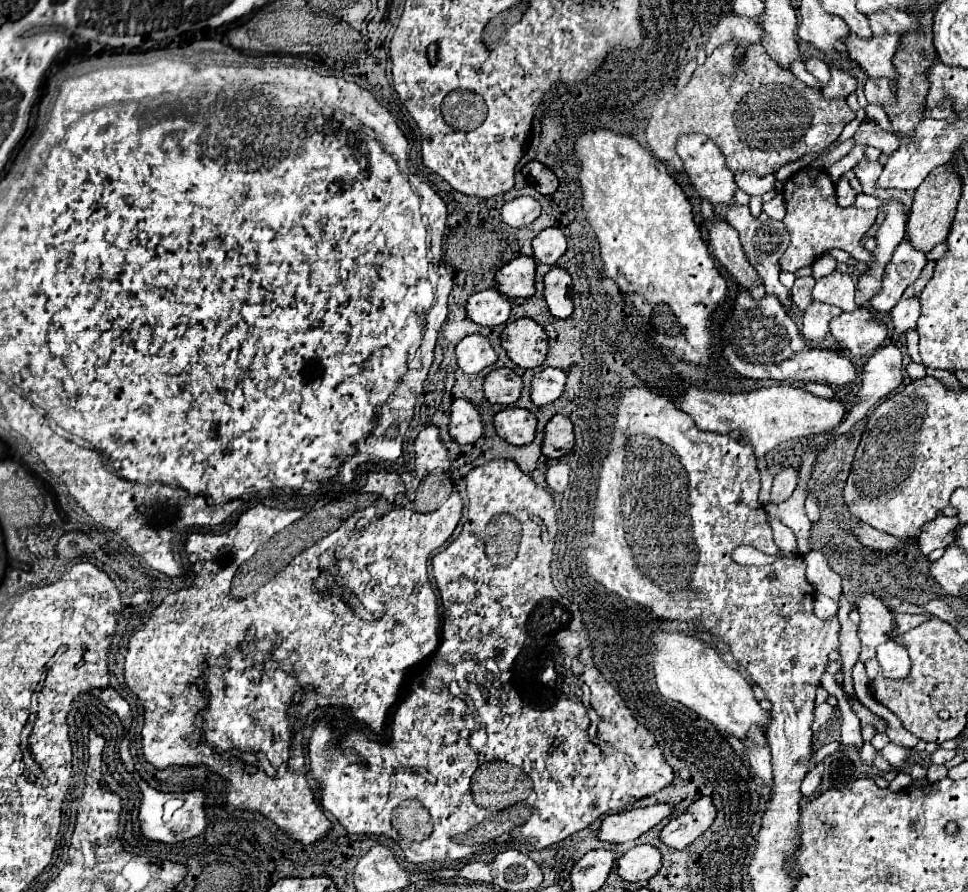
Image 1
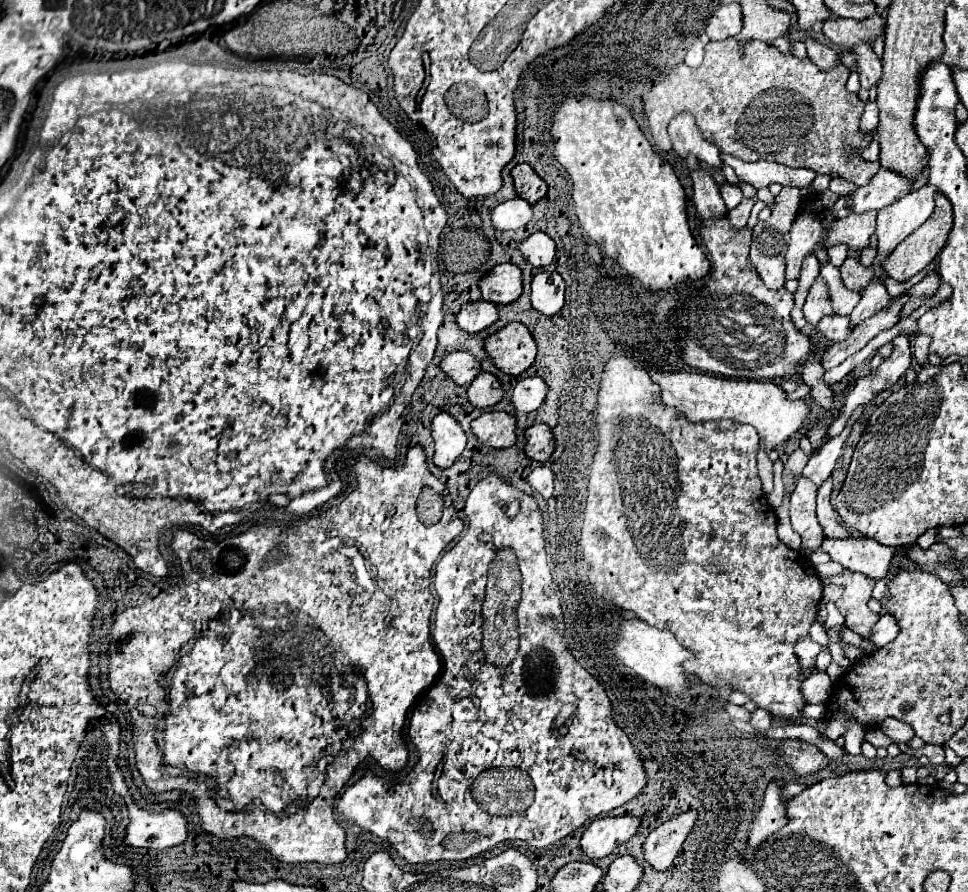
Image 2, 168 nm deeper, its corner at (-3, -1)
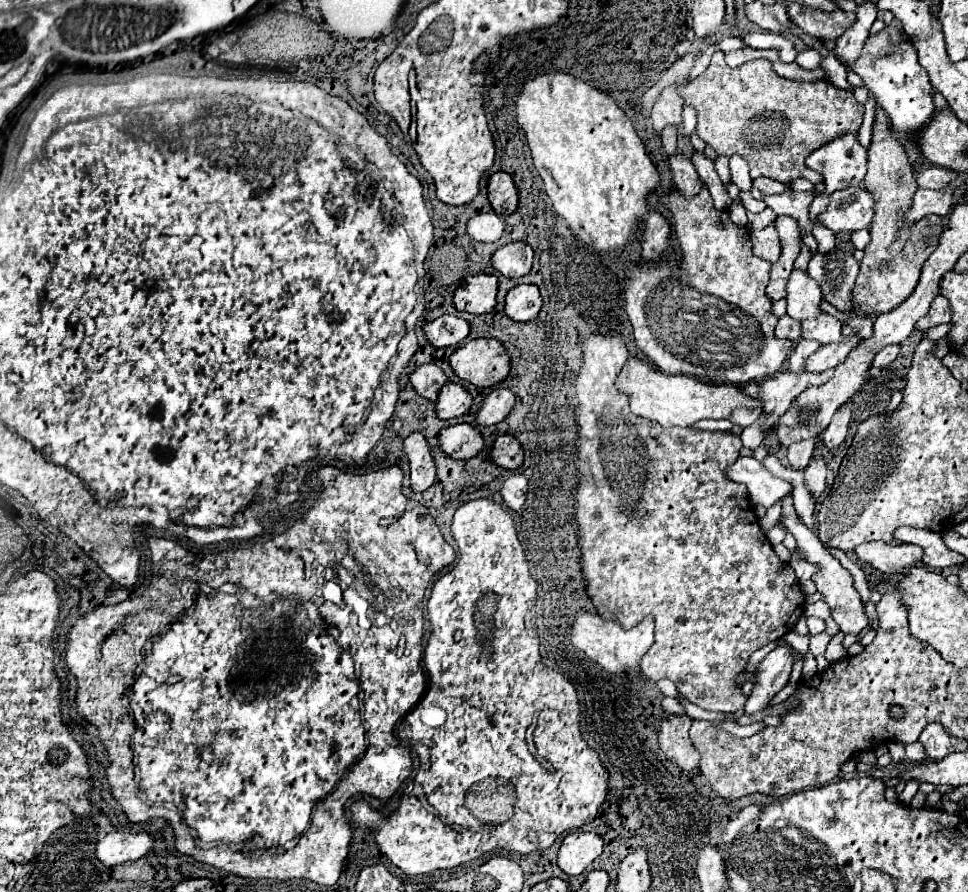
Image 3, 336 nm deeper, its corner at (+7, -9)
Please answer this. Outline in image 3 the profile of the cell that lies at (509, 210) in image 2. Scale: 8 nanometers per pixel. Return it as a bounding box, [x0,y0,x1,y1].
[466,212,504,242]

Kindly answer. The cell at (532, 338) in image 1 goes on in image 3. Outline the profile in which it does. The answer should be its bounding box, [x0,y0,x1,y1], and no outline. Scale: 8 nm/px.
[448,338,510,388]

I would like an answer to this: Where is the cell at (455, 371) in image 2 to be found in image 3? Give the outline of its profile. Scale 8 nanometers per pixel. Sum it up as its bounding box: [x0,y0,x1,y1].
[410,364,446,400]

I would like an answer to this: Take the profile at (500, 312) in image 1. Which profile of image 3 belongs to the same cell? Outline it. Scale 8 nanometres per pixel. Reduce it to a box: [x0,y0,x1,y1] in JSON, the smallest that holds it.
[424,316,470,348]

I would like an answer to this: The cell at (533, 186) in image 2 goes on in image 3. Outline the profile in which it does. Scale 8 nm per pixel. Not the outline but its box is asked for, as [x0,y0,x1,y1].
[488,172,518,216]

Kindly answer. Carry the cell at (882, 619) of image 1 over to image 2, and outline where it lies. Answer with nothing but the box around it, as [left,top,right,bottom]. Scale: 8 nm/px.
[824,570,880,638]

